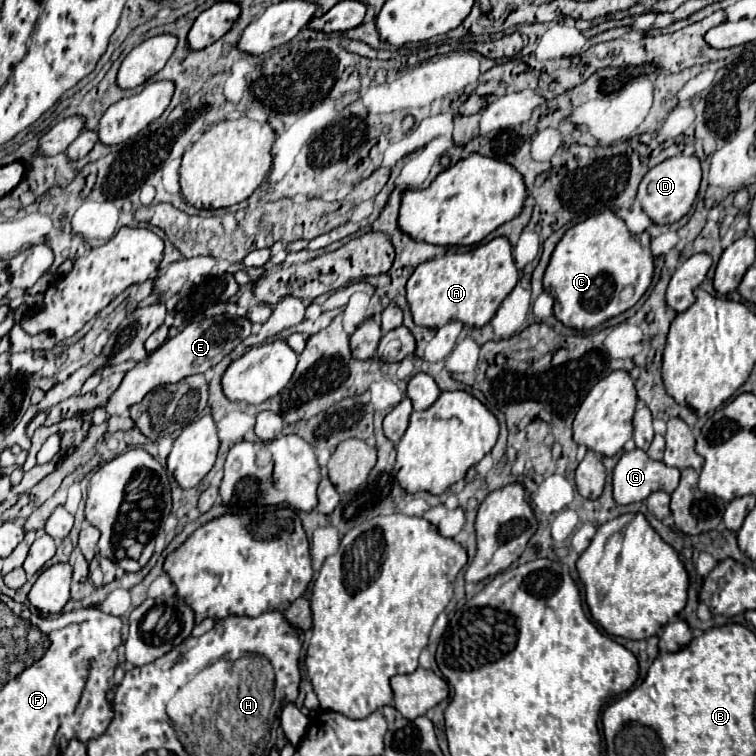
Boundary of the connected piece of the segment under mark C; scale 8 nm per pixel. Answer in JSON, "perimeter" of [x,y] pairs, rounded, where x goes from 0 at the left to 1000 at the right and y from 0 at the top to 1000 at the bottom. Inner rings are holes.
{"perimeter":[[[808,278],[776,288],[747,307],[734,325],[718,365],[721,386],[734,394],[734,418],[753,434],[782,437],[832,410],[864,370],[858,310],[837,310]]]}

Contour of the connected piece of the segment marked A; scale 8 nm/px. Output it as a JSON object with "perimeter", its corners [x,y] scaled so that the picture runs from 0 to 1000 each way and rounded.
{"perimeter":[[[652,315],[620,333],[594,333],[554,349],[538,373],[538,399],[546,407],[552,431],[575,434],[594,423],[610,423],[612,429],[636,434],[652,421],[684,370],[687,362],[676,339],[676,323],[671,315]]]}

